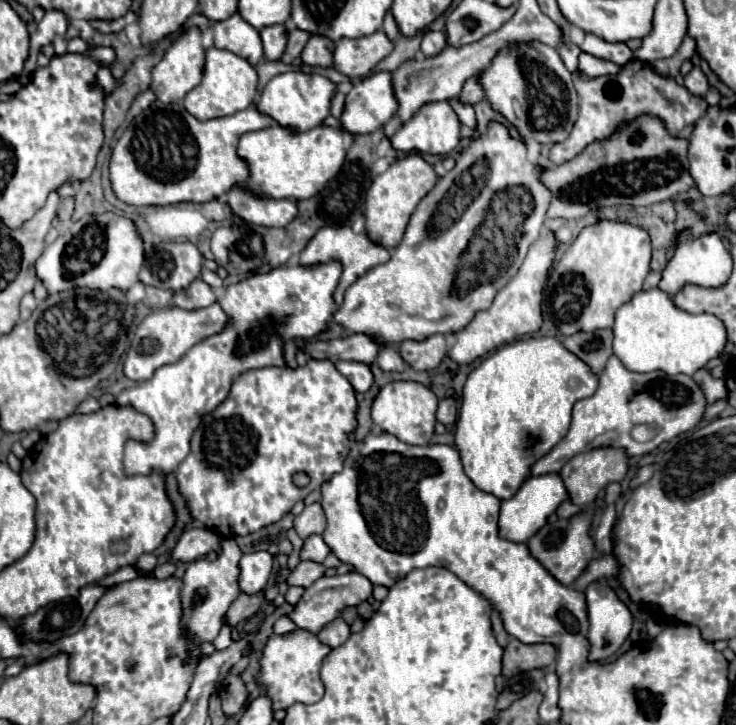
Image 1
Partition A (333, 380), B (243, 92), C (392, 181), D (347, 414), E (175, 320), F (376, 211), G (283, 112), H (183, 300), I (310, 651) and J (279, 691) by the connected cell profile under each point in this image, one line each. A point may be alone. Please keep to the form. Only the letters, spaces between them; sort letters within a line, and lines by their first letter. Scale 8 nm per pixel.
A D
B
C F
E
G
H
I J

